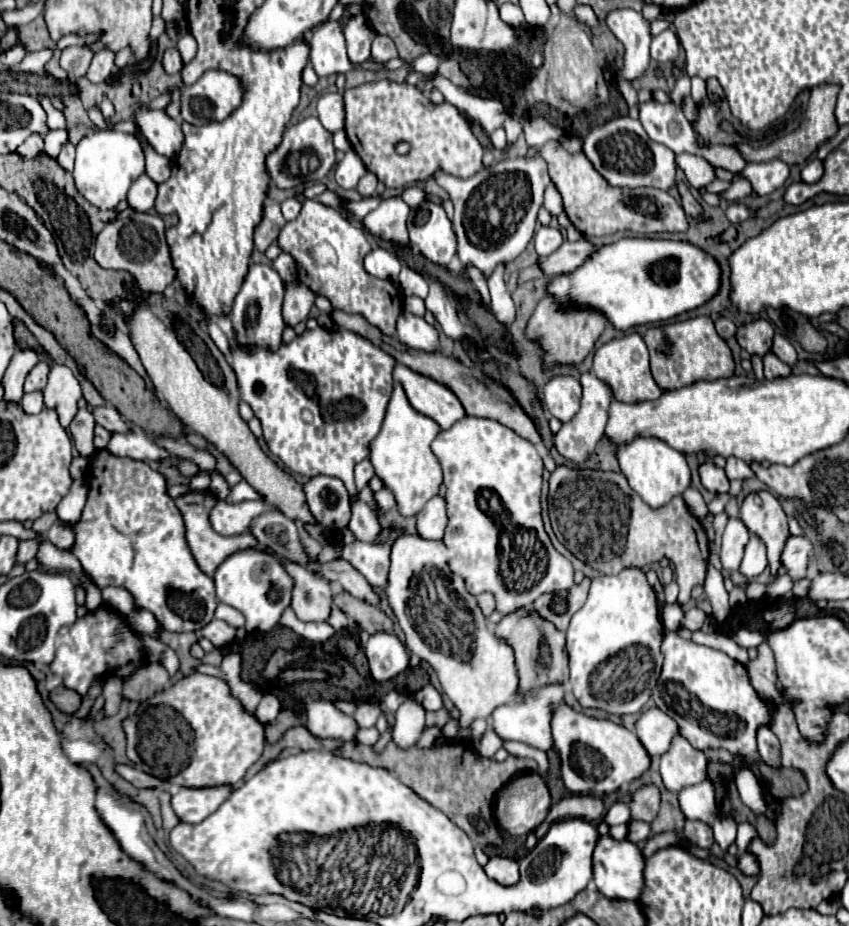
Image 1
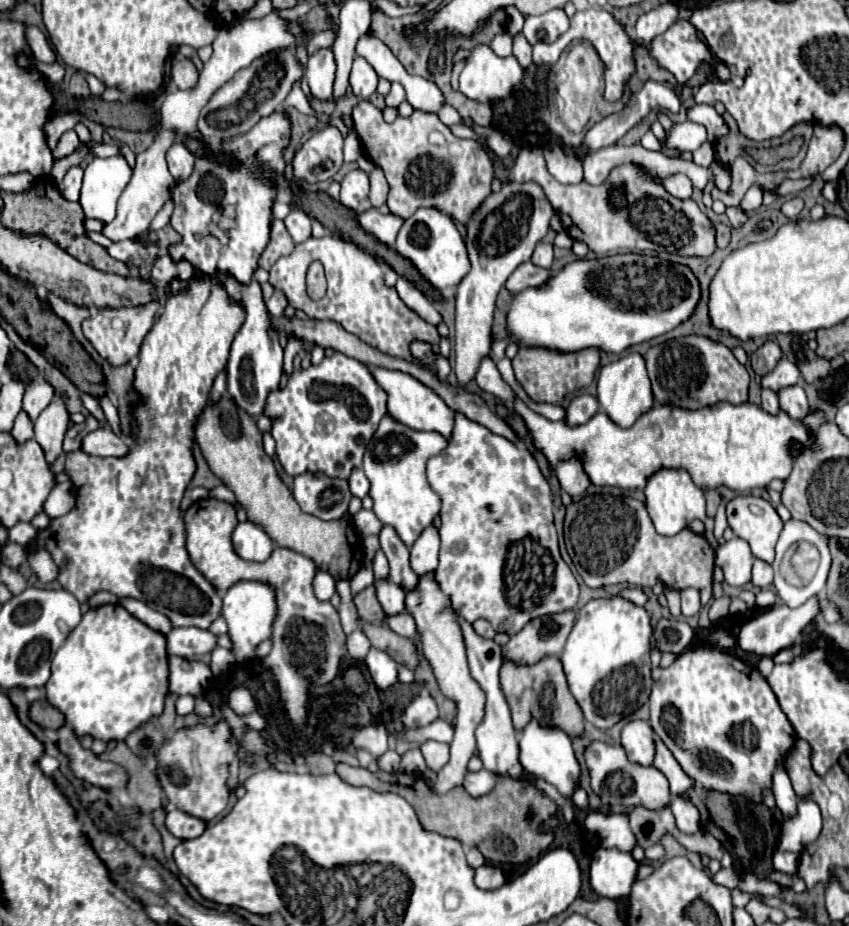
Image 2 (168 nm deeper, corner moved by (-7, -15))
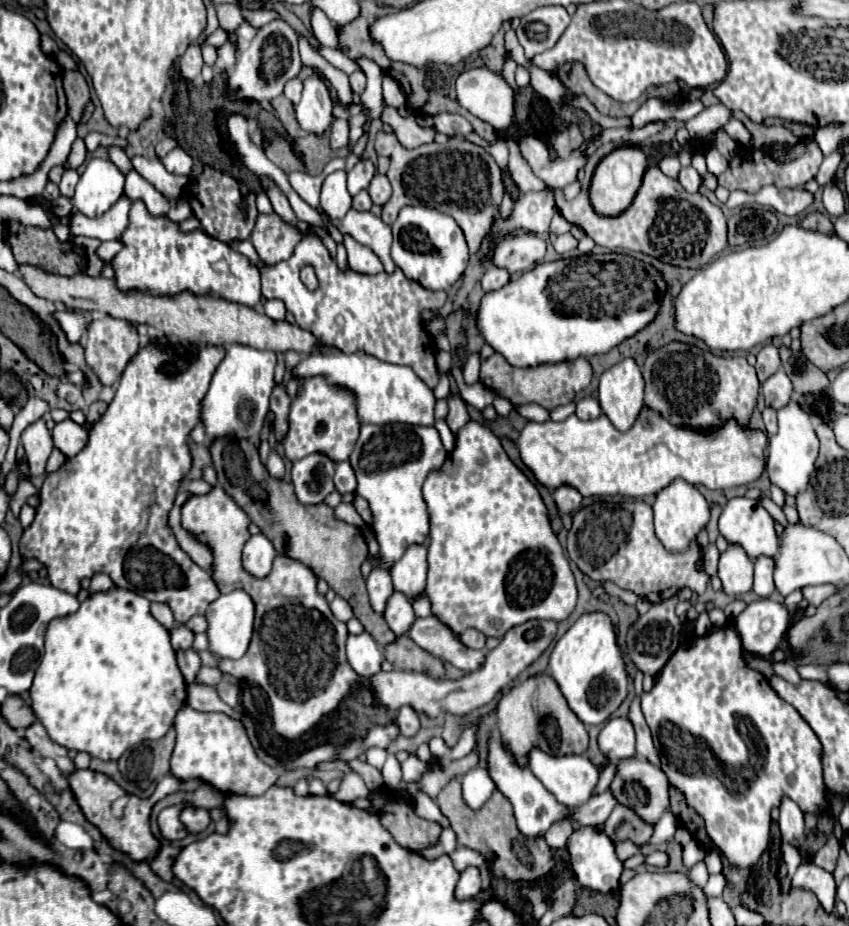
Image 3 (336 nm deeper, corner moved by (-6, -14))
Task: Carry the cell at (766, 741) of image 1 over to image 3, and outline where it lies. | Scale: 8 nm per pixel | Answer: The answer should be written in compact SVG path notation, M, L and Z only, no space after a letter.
M784 799L780 805L780 833L782 841L792 843L794 847L800 847L800 839L806 833L804 827L804 813L792 803L792 799Z

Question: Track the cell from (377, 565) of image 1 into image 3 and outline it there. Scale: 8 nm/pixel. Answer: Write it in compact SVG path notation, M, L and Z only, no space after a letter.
M398 591L388 599L388 607L384 611L384 619L388 623L388 627L394 631L396 637L406 635L410 631L410 627L416 621L414 609L408 603L408 599L404 599L404 595L400 595Z

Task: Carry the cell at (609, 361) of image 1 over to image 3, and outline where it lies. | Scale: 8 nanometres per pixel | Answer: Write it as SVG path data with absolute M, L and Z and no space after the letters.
M624 359L602 373L598 401L620 431L628 431L644 407L644 379L634 359Z

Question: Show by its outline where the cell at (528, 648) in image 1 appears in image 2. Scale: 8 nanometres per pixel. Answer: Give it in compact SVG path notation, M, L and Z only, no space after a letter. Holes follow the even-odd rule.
M545 656L535 664L517 664L513 660L505 660L501 666L501 688L511 708L515 728L523 728L531 716L539 716L541 720L545 718L545 724L557 726L569 736L583 732L583 712L569 690L563 664L557 656ZM537 708L541 714L537 714Z

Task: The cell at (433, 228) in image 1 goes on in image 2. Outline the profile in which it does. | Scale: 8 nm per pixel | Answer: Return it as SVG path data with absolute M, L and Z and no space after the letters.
M419 208L411 218L403 222L397 236L397 252L409 258L423 274L423 278L429 280L439 292L445 288L455 288L469 272L469 258L463 236L455 228L453 220L437 208Z

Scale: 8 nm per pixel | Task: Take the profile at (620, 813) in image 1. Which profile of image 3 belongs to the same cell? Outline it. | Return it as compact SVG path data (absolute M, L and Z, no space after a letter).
M624 841L624 843L618 843L616 845L616 857L620 859L620 861L626 861L628 857L632 857L632 855L636 855L638 853L638 847L632 843L632 841Z

